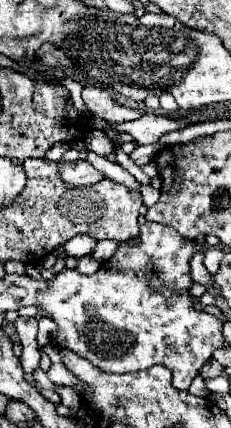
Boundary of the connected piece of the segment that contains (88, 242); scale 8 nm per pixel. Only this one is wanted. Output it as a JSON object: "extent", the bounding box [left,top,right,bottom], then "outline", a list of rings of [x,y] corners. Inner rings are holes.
{"extent":[65,234,97,256],"outline":[[[77,234],[75,238],[71,238],[65,244],[65,254],[67,256],[85,256],[85,254],[93,252],[95,244],[97,244],[97,238],[89,236],[89,234]]]}

